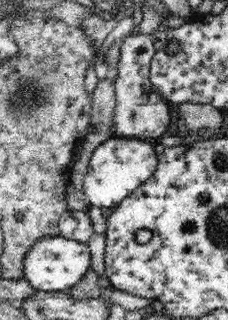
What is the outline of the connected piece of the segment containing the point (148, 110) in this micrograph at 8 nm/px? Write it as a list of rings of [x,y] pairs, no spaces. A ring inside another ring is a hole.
[[[135,30],[120,43],[121,55],[118,63],[118,78],[115,80],[116,108],[113,117],[114,134],[134,139],[159,142],[159,138],[170,127],[170,105],[150,82],[151,60],[154,47],[151,36],[140,36]]]

